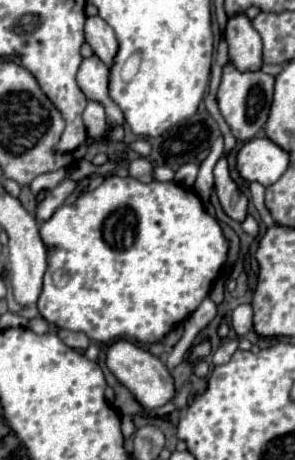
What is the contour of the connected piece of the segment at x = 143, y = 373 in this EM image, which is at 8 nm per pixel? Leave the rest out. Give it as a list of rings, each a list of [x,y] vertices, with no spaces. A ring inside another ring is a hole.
[[[115,341],[107,349],[107,367],[115,373],[121,385],[125,385],[143,411],[151,411],[157,407],[163,407],[171,399],[175,399],[175,385],[169,369],[159,357],[153,357],[149,351],[137,347],[131,341]]]

